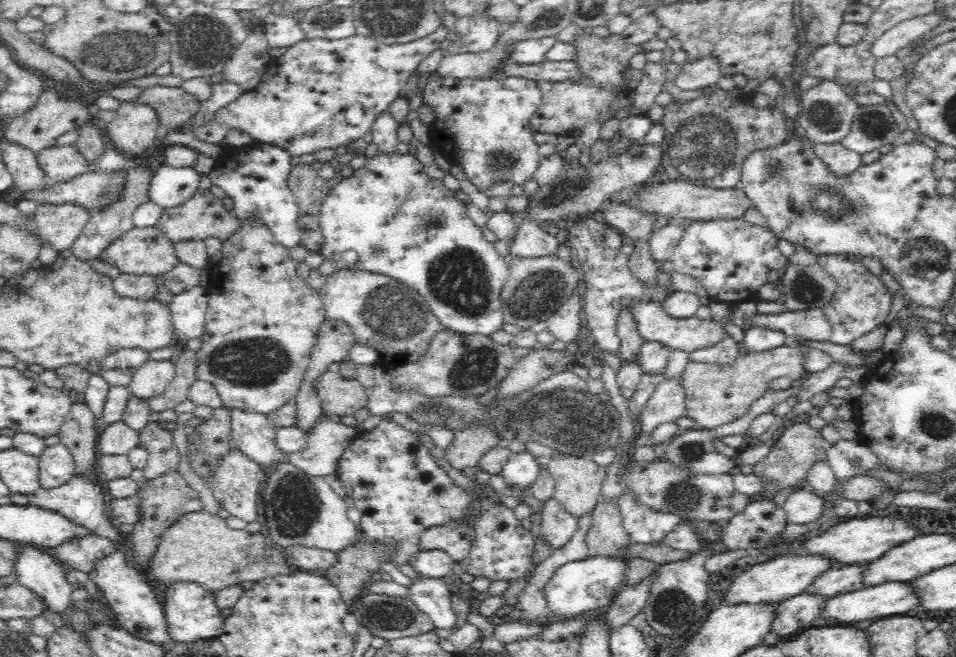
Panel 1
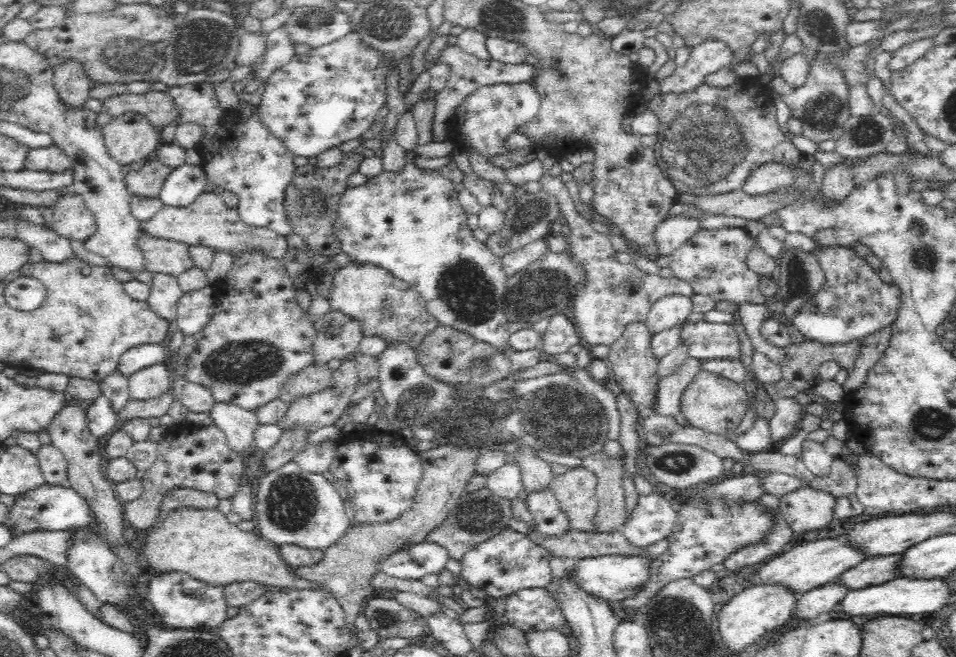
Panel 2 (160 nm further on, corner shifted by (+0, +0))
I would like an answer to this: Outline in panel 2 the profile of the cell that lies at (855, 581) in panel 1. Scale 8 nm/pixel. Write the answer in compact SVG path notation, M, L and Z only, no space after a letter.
M900 553L867 557L858 566L842 572L833 582L842 583L850 591L890 582L900 577L898 573L900 558L902 558Z

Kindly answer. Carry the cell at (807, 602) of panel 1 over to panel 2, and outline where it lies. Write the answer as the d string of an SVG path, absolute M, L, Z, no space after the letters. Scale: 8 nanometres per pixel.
M826 583L805 593L796 595L792 618L814 618L818 614L832 612L835 604L846 596L848 588L842 583Z

